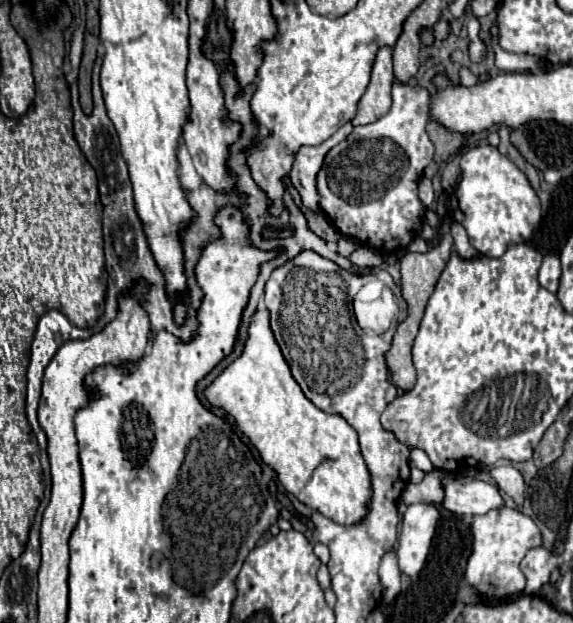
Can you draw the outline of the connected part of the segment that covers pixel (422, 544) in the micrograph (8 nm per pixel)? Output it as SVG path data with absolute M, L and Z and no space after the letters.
M432 503L410 505L404 513L396 549L398 565L404 575L416 577L422 571L432 545L432 537L436 533L438 519L440 511Z

